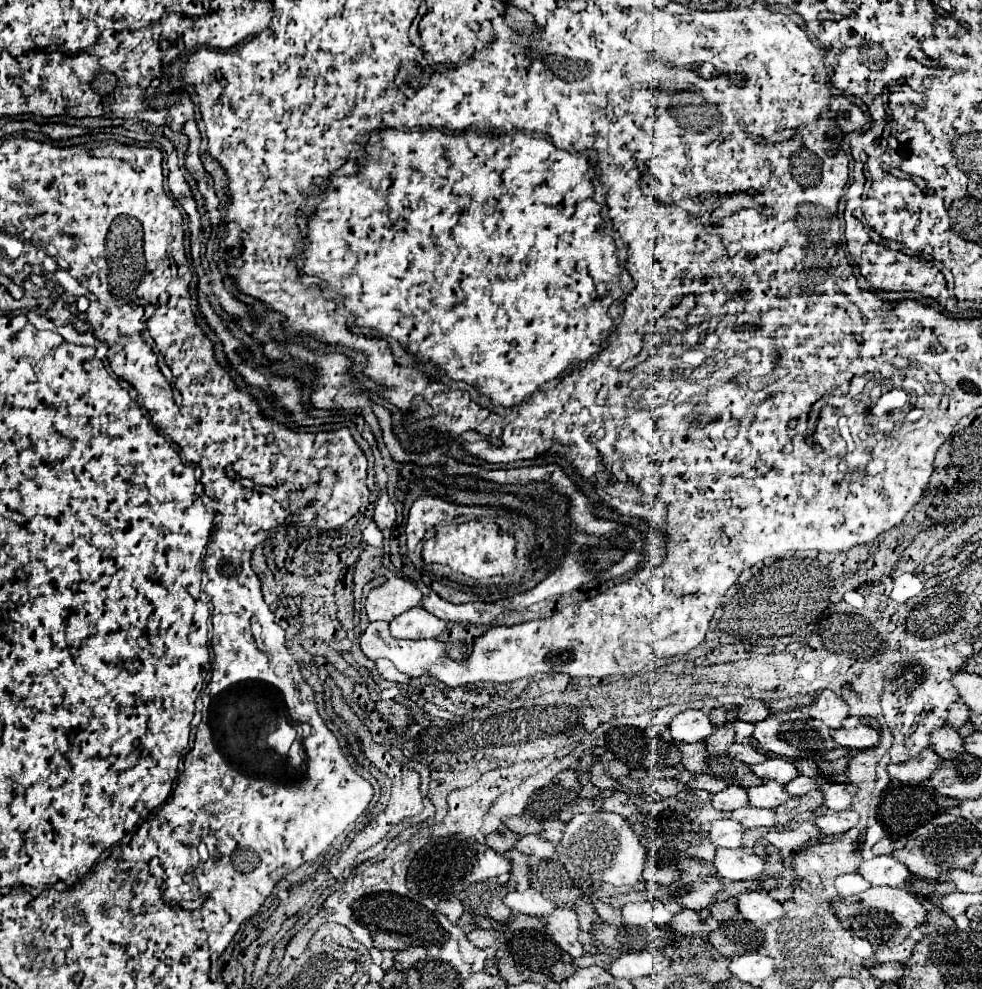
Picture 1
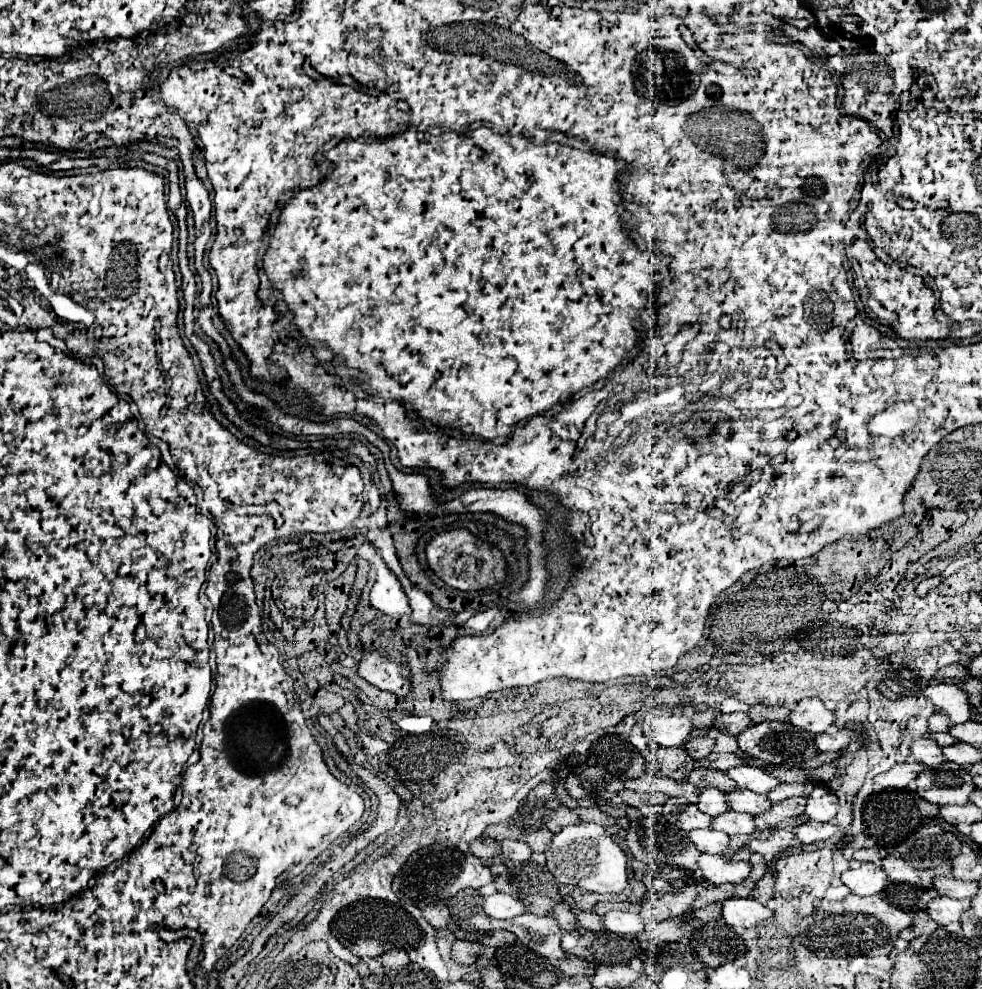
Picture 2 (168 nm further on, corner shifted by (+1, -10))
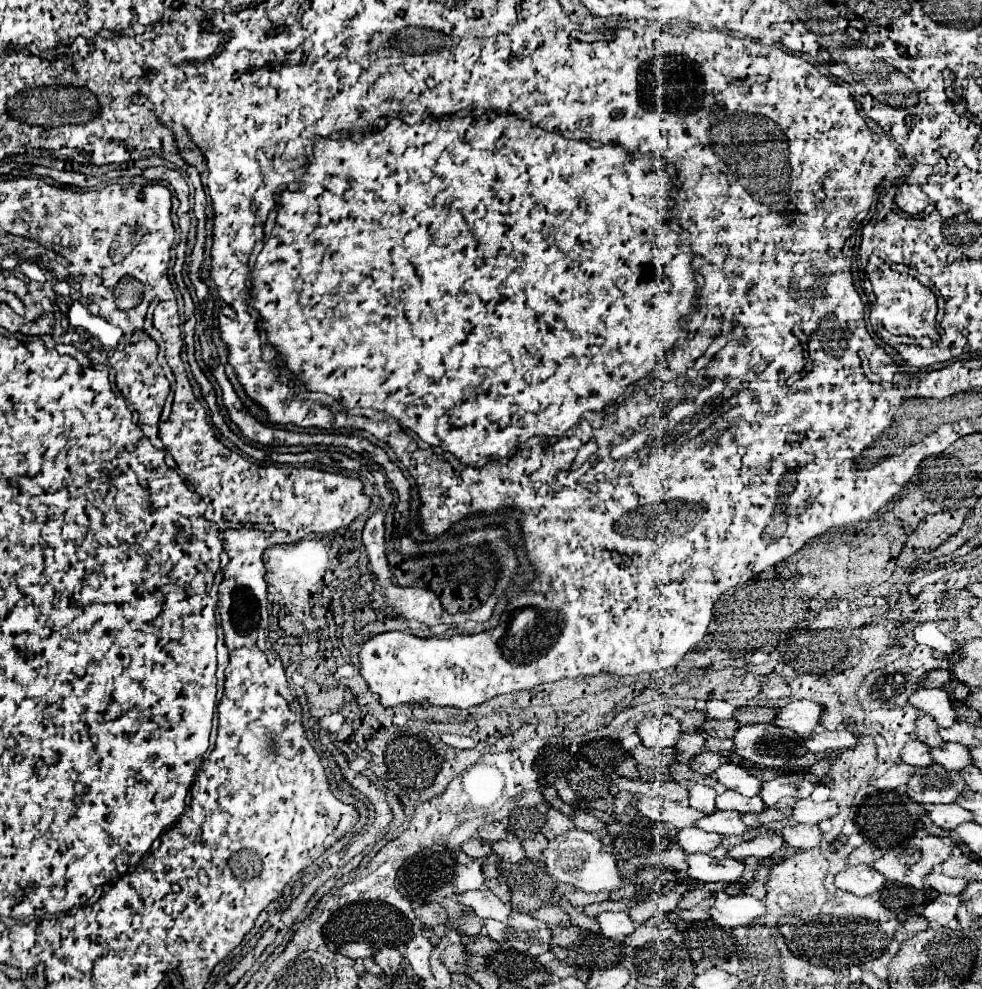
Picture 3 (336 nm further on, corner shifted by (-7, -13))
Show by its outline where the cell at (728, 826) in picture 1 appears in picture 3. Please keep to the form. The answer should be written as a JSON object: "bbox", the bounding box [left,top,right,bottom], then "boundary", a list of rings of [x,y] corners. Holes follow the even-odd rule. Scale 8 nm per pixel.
{"bbox":[676,827,720,853],"boundary":[[[686,827],[680,831],[676,841],[680,843],[680,847],[686,853],[710,853],[714,847],[718,847],[720,835],[706,833],[706,831],[700,831],[696,827]]]}

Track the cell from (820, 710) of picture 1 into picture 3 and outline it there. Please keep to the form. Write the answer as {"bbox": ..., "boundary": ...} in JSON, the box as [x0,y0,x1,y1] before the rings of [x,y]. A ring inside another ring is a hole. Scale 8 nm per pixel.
{"bbox":[774,701,822,737],"boundary":[[[792,701],[786,707],[776,711],[774,717],[774,725],[776,727],[786,727],[796,731],[800,737],[808,737],[820,723],[820,715],[822,715],[822,707],[814,701]]]}

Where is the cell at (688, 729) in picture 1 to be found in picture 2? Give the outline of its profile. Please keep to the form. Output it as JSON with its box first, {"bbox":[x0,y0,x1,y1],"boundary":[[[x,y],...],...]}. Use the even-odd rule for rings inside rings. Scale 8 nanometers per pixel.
{"bbox":[642,714,692,748],"boundary":[[[680,714],[660,716],[652,722],[646,718],[642,726],[644,726],[646,736],[664,748],[680,748],[688,742],[692,734],[692,720]]]}

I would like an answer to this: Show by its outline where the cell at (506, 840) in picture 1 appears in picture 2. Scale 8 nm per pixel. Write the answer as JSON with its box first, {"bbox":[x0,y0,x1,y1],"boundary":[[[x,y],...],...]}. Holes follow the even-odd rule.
{"bbox":[470,836,500,860],"boundary":[[[484,836],[482,840],[474,840],[470,842],[470,852],[482,860],[488,860],[488,858],[494,858],[500,854],[500,842],[494,840],[494,838],[488,838]]]}

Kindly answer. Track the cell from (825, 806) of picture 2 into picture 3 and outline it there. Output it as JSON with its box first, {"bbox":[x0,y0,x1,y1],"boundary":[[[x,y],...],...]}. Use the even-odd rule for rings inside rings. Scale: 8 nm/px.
{"bbox":[792,797,838,823],"boundary":[[[810,797],[808,799],[798,799],[796,805],[794,805],[794,811],[792,811],[792,817],[794,821],[798,823],[820,823],[824,819],[830,819],[838,813],[838,805],[836,801],[828,799],[824,803],[814,803]]]}

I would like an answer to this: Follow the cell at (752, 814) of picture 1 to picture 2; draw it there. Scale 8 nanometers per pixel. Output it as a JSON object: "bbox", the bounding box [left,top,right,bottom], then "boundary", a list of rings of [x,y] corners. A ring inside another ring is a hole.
{"bbox":[712,812,756,836],"boundary":[[[726,812],[718,818],[714,818],[712,822],[714,830],[722,830],[728,836],[736,836],[736,834],[754,834],[756,832],[756,824],[754,824],[754,816],[752,814],[740,814],[740,812]]]}

